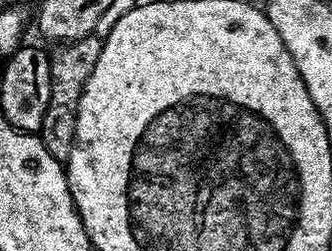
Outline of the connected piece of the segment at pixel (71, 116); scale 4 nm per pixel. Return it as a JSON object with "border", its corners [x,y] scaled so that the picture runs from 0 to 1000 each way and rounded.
{"border":[[[277,131],[214,171],[181,171],[163,191],[166,203],[151,207],[148,418],[136,434],[136,482],[123,482],[111,534],[136,594],[148,594],[148,610],[181,641],[199,641],[214,618],[232,530],[232,434],[244,418],[244,371],[256,371],[256,323],[268,323],[268,291],[280,291],[280,259],[292,259],[307,191],[310,155]]]}

